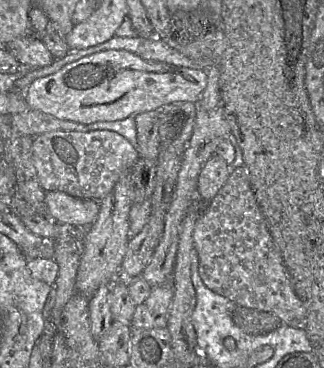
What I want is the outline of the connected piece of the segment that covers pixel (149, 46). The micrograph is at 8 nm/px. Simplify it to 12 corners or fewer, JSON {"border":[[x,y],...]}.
{"border":[[118,37],[86,49],[69,50],[45,76],[105,50],[126,50],[145,60],[192,69],[202,67],[157,37]]}

